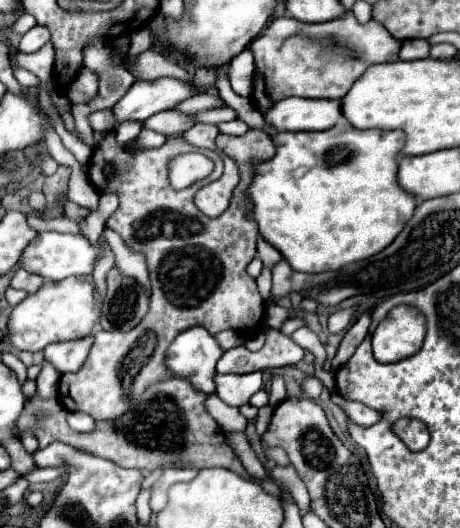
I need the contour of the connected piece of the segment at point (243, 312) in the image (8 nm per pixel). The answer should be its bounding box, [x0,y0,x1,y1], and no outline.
[58,129,276,423]

